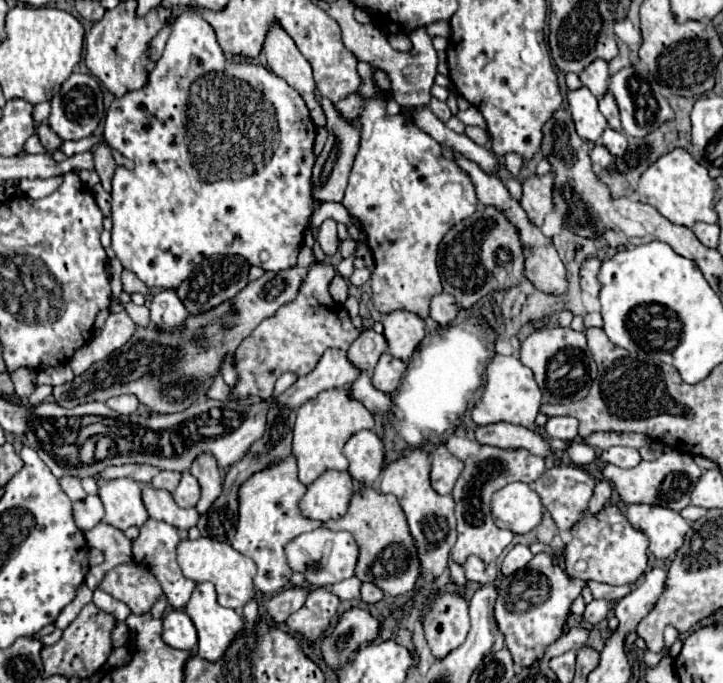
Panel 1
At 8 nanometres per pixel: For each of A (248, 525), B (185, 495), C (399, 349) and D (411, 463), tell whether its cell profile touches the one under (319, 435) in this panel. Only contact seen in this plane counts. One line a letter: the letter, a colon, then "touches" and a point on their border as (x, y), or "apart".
A: touches (297, 470)
B: apart
C: apart
D: apart

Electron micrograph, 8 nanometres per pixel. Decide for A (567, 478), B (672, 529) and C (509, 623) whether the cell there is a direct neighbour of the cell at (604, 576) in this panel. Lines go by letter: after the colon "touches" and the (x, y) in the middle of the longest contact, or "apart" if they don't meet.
A: touches (577, 520)
B: touches (638, 530)
C: touches (569, 576)

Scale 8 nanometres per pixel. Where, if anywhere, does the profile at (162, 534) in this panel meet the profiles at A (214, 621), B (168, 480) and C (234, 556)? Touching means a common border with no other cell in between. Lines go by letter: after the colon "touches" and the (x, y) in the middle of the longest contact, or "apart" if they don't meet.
A: touches (190, 596)
B: apart
C: touches (180, 565)

